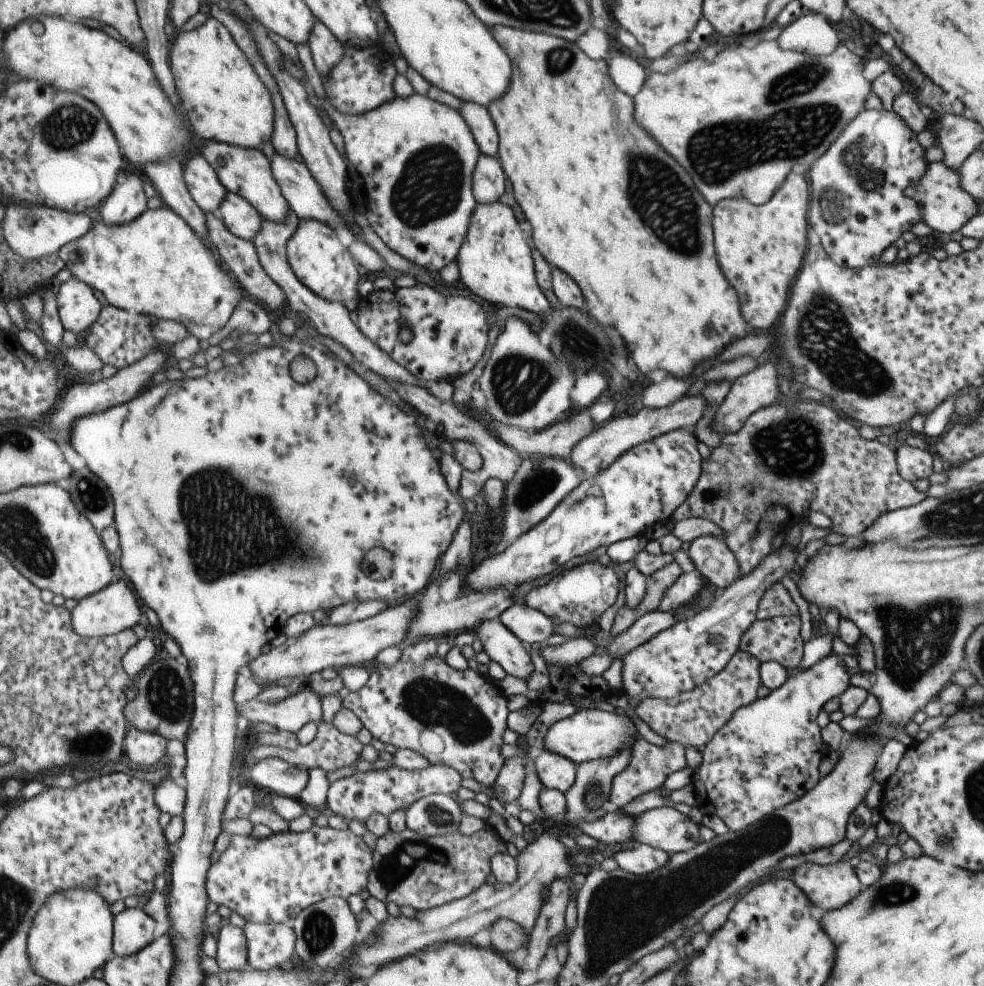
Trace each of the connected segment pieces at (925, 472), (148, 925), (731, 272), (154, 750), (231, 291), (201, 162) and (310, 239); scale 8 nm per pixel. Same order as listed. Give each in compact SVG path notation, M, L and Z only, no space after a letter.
M904 443L894 450L894 458L899 476L907 482L927 479L932 473L931 453L925 449Z
M137 906L123 909L112 920L113 956L127 958L149 946L156 935L153 926L155 922L143 909Z
M791 172L765 206L753 206L743 198L723 200L719 206L713 206L711 226L717 262L739 298L745 322L753 330L773 326L786 306L790 286L808 247L807 198L807 182Z
M128 726L123 738L123 759L132 767L142 770L155 766L167 750L167 740L155 732L137 730Z
M159 205L155 209L145 209L137 218L133 218L131 222L125 224L119 224L119 226L105 226L103 220L97 221L95 224L91 223L91 228L87 230L81 238L70 241L66 245L61 246L56 252L57 258L64 264L64 268L67 268L72 277L84 282L87 286L93 288L93 290L99 290L101 294L107 300L107 304L114 306L115 308L127 311L128 313L143 314L149 316L152 320L169 319L179 324L183 324L187 328L189 335L197 338L197 340L208 340L211 334L215 334L219 328L223 328L223 324L227 324L235 304L243 298L241 296L241 287L237 284L231 274L227 272L227 269L222 267L219 258L215 254L215 251L209 247L207 248L200 237L192 230L190 226L170 208Z
M197 154L182 162L181 176L193 202L203 212L216 213L219 200L223 200L226 188L219 184L213 168L203 156Z
M299 220L297 228L285 242L285 258L295 278L306 286L315 296L327 300L327 302L339 302L347 309L347 312L356 312L357 296L356 287L359 274L351 261L349 250L339 242L335 230L329 224L317 222L317 220Z

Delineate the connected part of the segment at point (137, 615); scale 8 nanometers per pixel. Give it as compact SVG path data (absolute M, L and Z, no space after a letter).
M119 578L115 582L104 586L103 590L97 590L97 592L69 605L71 628L75 634L81 637L112 635L121 632L121 630L133 628L133 626L144 621L132 590Z

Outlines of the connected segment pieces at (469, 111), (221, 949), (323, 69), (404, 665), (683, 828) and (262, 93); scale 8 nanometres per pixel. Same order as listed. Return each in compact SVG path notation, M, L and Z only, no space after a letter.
M461 101L461 108L457 114L463 118L471 136L475 139L475 146L479 147L480 154L495 156L497 154L497 134L493 128L493 122L483 106L477 106L473 102Z
M229 923L221 924L217 931L215 962L220 970L248 968L243 930Z
M315 20L311 28L307 46L320 78L325 78L331 66L335 66L335 62L339 62L339 58L343 56L343 45L319 20Z
M411 646L411 648L407 648L407 650L401 648L401 656L399 656L397 662L391 666L373 663L369 667L368 679L365 684L357 691L349 691L347 696L341 699L341 707L345 707L347 710L353 712L353 714L360 719L362 727L371 734L372 738L377 738L377 740L380 740L384 744L391 744L391 746L394 746L396 749L408 748L424 756L431 765L448 766L455 770L461 778L471 778L471 780L475 780L475 782L489 787L495 782L496 776L499 770L501 770L503 762L505 762L505 759L501 756L501 752L499 752L499 748L501 748L502 745L501 736L503 736L503 732L505 732L506 729L506 714L508 713L506 704L507 701L500 691L487 684L481 676L473 672L473 670L469 668L463 671L455 670L444 660L434 655L432 655L431 658L423 658L423 656L419 656L419 648L417 648L417 646Z
M671 807L651 808L633 820L635 844L660 848L666 853L685 852L699 844L701 822L694 823Z
M209 15L201 26L176 32L167 54L181 110L197 138L253 149L271 142L275 116L271 95L222 22Z

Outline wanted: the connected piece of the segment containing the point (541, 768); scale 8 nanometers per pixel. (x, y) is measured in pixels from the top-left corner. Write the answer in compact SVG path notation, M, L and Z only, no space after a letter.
M545 749L534 756L533 764L540 784L545 789L555 789L562 793L571 788L578 765L561 754Z

